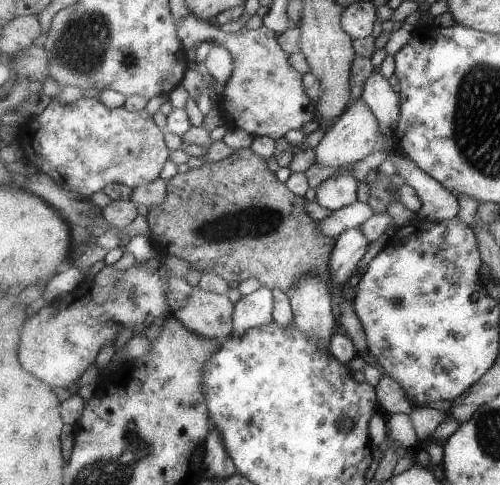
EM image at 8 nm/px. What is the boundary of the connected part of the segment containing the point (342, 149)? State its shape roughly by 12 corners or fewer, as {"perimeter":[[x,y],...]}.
{"perimeter":[[353,101],[316,147],[323,167],[375,152],[379,119]]}

